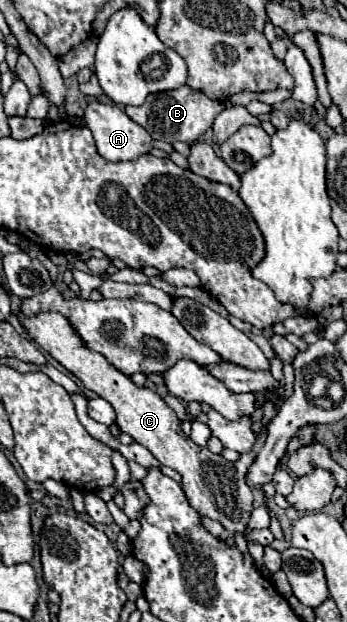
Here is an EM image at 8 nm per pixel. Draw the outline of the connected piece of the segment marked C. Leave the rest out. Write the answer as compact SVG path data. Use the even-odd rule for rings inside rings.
M51 311L51 313L35 315L33 319L27 319L21 313L17 317L19 317L21 325L27 329L27 333L45 351L49 351L51 357L55 357L65 369L73 371L73 375L77 375L87 389L95 391L99 397L107 399L113 405L113 409L117 413L115 423L119 425L119 429L123 433L131 435L133 441L147 447L161 465L167 465L181 475L181 487L185 491L185 497L199 515L219 521L231 533L247 531L247 521L253 511L253 493L251 493L249 485L245 483L245 475L247 475L249 465L253 463L253 457L263 447L263 441L267 437L265 429L261 429L261 435L257 435L257 443L249 455L243 455L235 463L225 461L221 455L211 453L207 447L195 445L181 431L179 417L165 405L165 401L157 393L153 393L145 387L133 385L133 381L129 377L125 377L115 367L109 367L109 363L105 361L103 355L89 351L81 343L81 339L77 339L77 331L73 331L73 327L69 327L69 321L63 315L57 315L55 311Z

